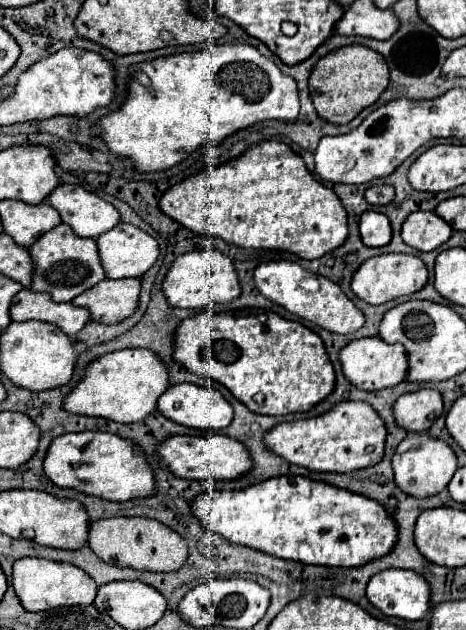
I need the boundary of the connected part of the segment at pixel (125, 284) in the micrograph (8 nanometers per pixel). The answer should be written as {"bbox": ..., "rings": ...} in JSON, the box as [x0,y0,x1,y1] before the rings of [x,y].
{"bbox":[73,278,141,324],"rings":[[[105,278],[97,286],[79,294],[73,304],[91,310],[91,320],[101,324],[117,324],[129,318],[139,304],[141,278]]]}

